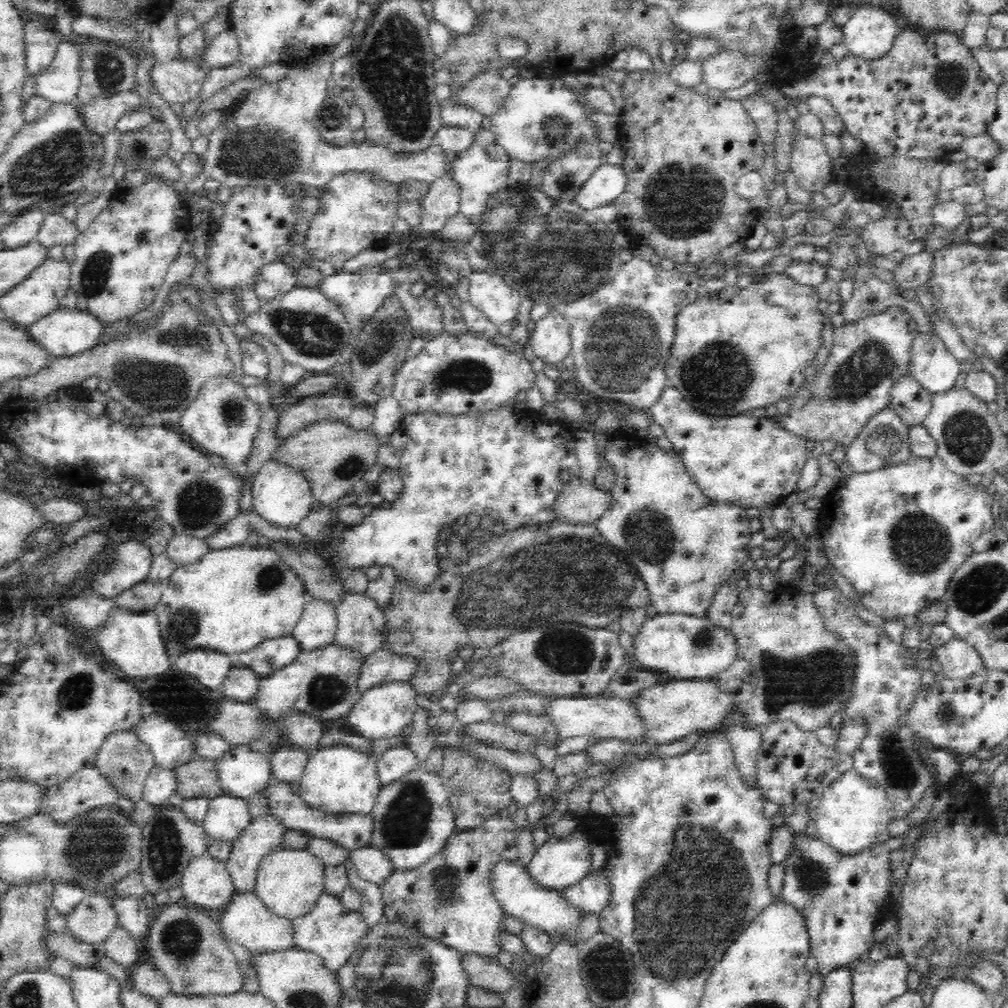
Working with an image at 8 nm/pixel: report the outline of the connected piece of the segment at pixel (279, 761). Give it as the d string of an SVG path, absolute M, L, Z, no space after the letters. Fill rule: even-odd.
M280 749L269 756L271 772L280 780L296 785L302 778L309 756L300 749Z

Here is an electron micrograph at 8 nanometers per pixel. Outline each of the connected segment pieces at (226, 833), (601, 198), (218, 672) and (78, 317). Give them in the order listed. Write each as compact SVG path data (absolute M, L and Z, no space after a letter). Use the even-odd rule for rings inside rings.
M216 794L208 799L208 810L202 822L207 837L229 843L250 824L245 799Z
M603 162L576 190L572 200L581 208L588 211L613 203L613 200L624 188L624 171L620 165Z
M196 649L180 655L173 667L190 674L206 690L214 691L223 685L230 670L230 656L220 652Z
M58 308L37 318L34 322L28 322L28 324L23 325L22 331L26 333L28 341L32 345L36 345L42 353L58 358L78 355L82 351L92 348L101 341L99 332L103 327L86 312L79 311L76 308Z

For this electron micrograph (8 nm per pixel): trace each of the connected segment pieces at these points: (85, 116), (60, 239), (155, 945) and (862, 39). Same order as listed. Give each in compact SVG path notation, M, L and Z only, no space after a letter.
M120 91L110 95L92 96L88 100L75 97L72 101L80 123L91 134L106 135L115 128L115 123L126 108L144 104L152 109L148 98L130 91Z
M48 212L40 222L40 228L34 240L40 246L49 249L54 245L74 242L78 233L75 223L66 220L61 212Z
M169 902L162 904L160 910L156 909L149 915L149 922L144 934L146 950L150 954L150 963L162 971L168 979L172 992L184 995L228 995L240 988L240 971L236 964L234 953L228 938L222 933L219 920L212 907L188 902Z
M876 5L870 8L854 7L842 24L840 33L850 53L876 59L890 48L899 25L894 13L878 10Z

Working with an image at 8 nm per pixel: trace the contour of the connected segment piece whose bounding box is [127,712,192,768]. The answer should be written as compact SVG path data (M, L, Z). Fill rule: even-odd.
M150 712L134 720L127 730L134 731L138 741L146 745L153 762L162 768L174 768L186 762L190 756L190 742L182 736L182 730L172 722L162 720L158 714Z

